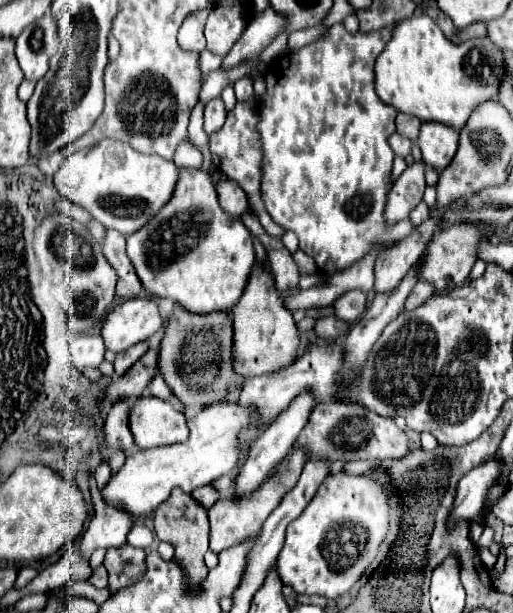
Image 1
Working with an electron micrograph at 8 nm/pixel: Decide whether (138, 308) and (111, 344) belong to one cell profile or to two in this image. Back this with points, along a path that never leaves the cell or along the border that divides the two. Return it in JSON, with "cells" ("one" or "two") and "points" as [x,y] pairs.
{"cells":"one","points":[[129,314],[126,329]]}

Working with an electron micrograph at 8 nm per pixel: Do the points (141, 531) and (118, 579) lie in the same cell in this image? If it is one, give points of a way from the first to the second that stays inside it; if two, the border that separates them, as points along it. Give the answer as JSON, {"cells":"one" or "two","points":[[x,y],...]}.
{"cells":"two","points":[[127,543],[131,544],[132,546],[135,546],[136,548],[145,549]]}

